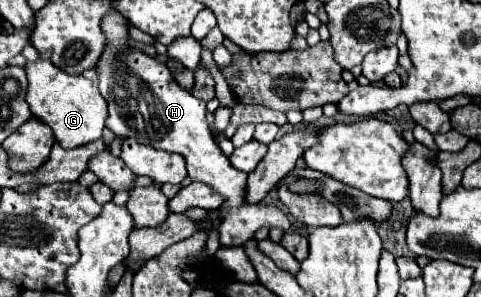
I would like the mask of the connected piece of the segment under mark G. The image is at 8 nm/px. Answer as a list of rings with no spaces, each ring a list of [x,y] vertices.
[[[36,60],[26,64],[28,74],[28,94],[26,102],[30,106],[30,112],[34,118],[50,126],[54,140],[62,148],[76,148],[84,146],[88,142],[94,142],[102,136],[104,120],[106,120],[106,100],[100,96],[96,86],[96,70],[86,70],[84,74],[64,74],[62,70],[56,70],[46,60]]]

